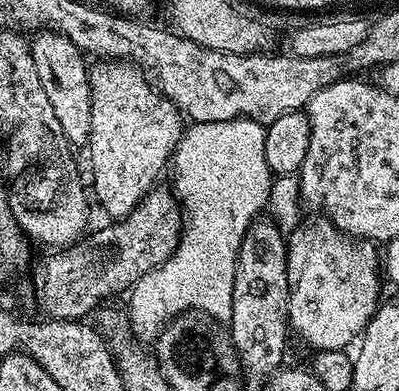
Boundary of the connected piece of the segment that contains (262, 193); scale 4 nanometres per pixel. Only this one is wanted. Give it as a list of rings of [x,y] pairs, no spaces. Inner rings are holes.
[[[233,118],[223,122],[195,122],[185,127],[178,146],[174,150],[172,171],[174,186],[172,193],[178,199],[184,215],[182,241],[176,252],[164,264],[148,272],[137,284],[130,287],[130,319],[128,325],[135,338],[143,344],[150,344],[157,339],[163,326],[177,314],[185,314],[195,309],[198,302],[218,302],[229,308],[232,304],[232,284],[236,276],[236,264],[240,244],[246,236],[248,227],[256,221],[258,214],[267,209],[270,201],[270,183],[272,175],[268,160],[264,160],[264,140],[266,126],[253,118]]]

